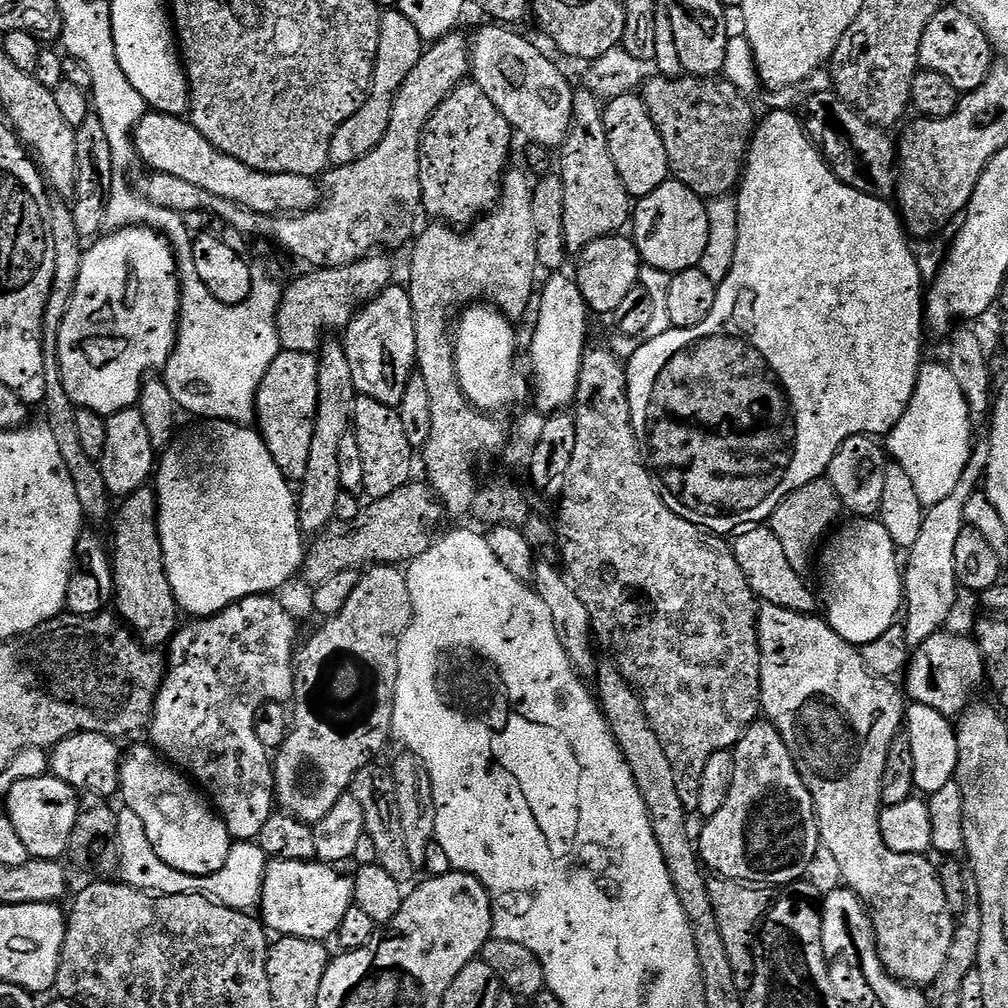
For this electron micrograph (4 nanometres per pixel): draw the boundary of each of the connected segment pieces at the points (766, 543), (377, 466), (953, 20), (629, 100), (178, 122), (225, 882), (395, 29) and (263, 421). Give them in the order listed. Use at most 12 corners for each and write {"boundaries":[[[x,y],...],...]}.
{"boundaries":[[[745,527],[730,547],[753,597],[817,611],[805,577],[771,527]],[[357,395],[352,424],[372,500],[412,476],[396,408]],[[941,7],[926,26],[920,68],[961,94],[994,67],[980,22]],[[639,95],[607,101],[610,154],[629,196],[669,179],[666,149]],[[149,110],[132,141],[174,174],[267,216],[309,212],[313,177],[254,170],[184,116]],[[119,813],[118,876],[161,896],[198,894],[228,908],[260,903],[269,857],[233,843],[209,876],[174,870],[138,814]],[[399,10],[381,15],[372,87],[334,130],[333,165],[386,138],[390,110],[426,42]],[[280,351],[256,395],[258,431],[289,482],[306,478],[319,359]]]}

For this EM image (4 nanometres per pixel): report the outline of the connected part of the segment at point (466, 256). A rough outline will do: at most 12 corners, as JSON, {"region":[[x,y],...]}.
{"region":[[528,172],[467,230],[411,245],[428,487],[467,517],[506,441],[456,380],[451,308],[519,322],[540,268]]}

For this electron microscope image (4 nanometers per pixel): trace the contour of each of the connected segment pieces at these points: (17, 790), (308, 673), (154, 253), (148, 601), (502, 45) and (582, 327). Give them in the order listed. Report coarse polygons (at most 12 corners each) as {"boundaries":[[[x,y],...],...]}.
{"boundaries":[[[51,774],[14,782],[10,822],[29,857],[68,851],[81,797]],[[408,577],[298,652],[276,804],[315,826],[392,736]],[[147,226],[85,251],[56,343],[105,418],[168,365],[178,257]],[[156,493],[110,524],[115,611],[153,650],[178,631]],[[508,26],[470,40],[470,76],[525,141],[559,149],[574,88]],[[553,273],[530,340],[532,402],[545,416],[574,401],[590,310]]]}

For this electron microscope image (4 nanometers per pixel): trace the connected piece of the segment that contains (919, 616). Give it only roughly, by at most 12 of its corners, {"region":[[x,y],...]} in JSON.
{"region":[[988,432],[975,435],[953,493],[924,513],[904,564],[906,640],[914,650],[960,592],[955,543],[985,481]]}

